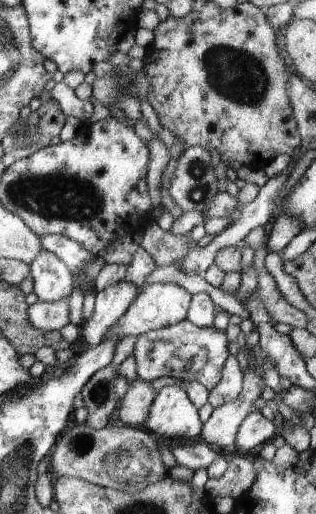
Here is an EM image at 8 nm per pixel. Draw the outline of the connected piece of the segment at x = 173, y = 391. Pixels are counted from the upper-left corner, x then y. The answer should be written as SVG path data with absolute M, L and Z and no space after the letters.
M177 385L163 387L148 410L143 428L160 441L193 441L199 436L203 422L198 408L189 400L186 390Z

